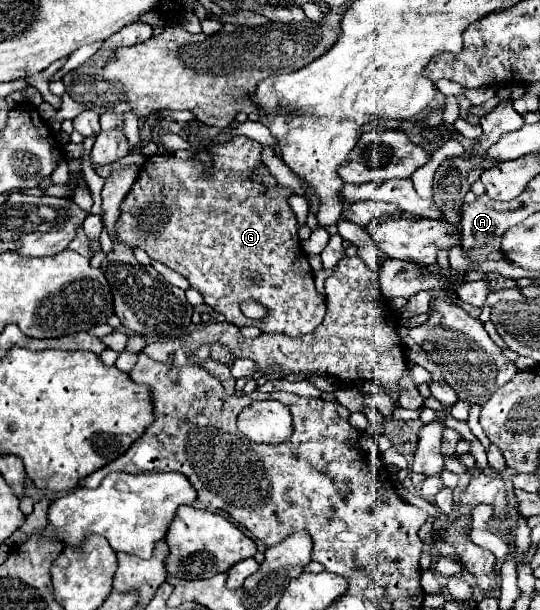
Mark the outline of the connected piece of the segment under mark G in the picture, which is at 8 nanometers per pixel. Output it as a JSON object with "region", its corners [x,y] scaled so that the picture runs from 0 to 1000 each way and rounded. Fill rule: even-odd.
{"region":[[[430,225],[426,231],[419,234],[385,234],[385,251],[393,257],[393,274],[381,274],[370,261],[333,261],[326,254],[281,254],[267,264],[267,270],[259,274],[259,284],[256,284],[256,293],[252,300],[244,303],[244,310],[237,313],[237,323],[230,323],[230,336],[222,336],[222,356],[215,362],[215,395],[237,402],[241,408],[267,408],[278,425],[289,425],[296,431],[304,431],[307,438],[315,438],[319,444],[333,448],[337,454],[348,457],[352,470],[363,474],[374,487],[378,487],[378,497],[389,500],[393,507],[400,507],[404,513],[411,513],[419,520],[422,530],[433,530],[437,536],[456,536],[456,533],[478,533],[481,543],[489,546],[522,546],[522,549],[537,549],[537,552],[556,552],[556,549],[567,549],[567,546],[578,546],[600,523],[600,513],[604,513],[604,503],[600,503],[600,493],[596,487],[589,484],[585,470],[581,470],[581,448],[570,434],[570,425],[567,425],[567,415],[559,411],[559,402],[556,402],[556,392],[552,392],[552,366],[548,366],[548,352],[544,346],[537,343],[533,336],[533,326],[544,320],[541,310],[533,307],[522,307],[522,303],[507,303],[507,307],[496,307],[474,293],[467,293],[467,287],[474,284],[474,277],[485,267],[485,238],[470,228],[459,228],[459,225]],[[452,493],[474,493],[481,497],[489,507],[493,507],[493,520],[485,523],[459,523],[444,500]]]}

